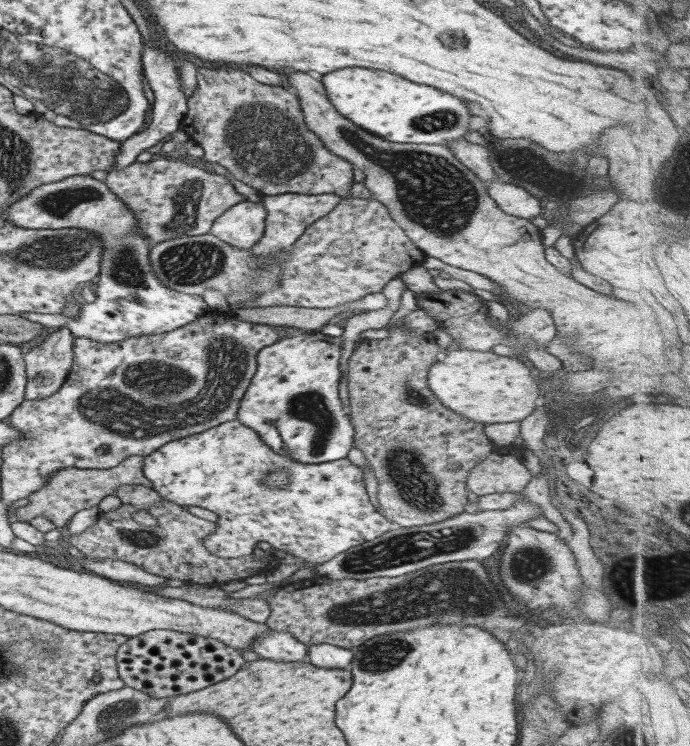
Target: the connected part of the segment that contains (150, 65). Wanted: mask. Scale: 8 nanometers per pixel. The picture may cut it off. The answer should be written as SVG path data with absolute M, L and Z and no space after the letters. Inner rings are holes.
M145 42L141 62L143 62L144 78L149 83L155 100L153 107L150 109L151 122L144 130L137 134L133 133L127 140L119 142L119 154L115 154L115 162L113 162L114 171L129 166L130 163L136 160L139 152L155 149L155 146L160 144L162 138L180 129L180 122L187 110L185 96L183 96L183 90L181 90L181 84L179 84L180 76L175 70L175 64L173 64L173 58L171 58L169 50L165 50L157 42Z

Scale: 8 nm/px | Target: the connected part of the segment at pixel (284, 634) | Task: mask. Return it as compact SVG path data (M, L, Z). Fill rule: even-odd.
M268 630L265 635L255 637L251 650L255 652L261 659L272 660L273 662L299 662L306 660L307 647L299 641L295 641L295 637L291 632L286 630Z

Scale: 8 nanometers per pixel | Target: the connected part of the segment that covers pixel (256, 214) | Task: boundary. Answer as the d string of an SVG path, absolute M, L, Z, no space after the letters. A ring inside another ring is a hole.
M243 200L220 214L208 232L228 245L251 249L264 233L265 217L261 202Z

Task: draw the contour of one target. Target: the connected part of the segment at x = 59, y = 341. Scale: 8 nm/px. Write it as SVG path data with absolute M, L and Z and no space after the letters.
M65 326L54 327L43 338L40 344L31 347L22 356L25 369L25 386L23 388L24 400L39 400L50 396L59 390L70 371L73 360L74 338L71 331Z

